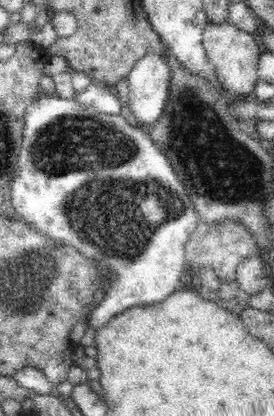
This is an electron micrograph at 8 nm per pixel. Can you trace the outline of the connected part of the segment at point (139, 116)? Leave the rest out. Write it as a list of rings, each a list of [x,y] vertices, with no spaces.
[[[149,53],[134,63],[127,75],[131,119],[137,125],[152,125],[168,102],[170,66],[162,54]]]

